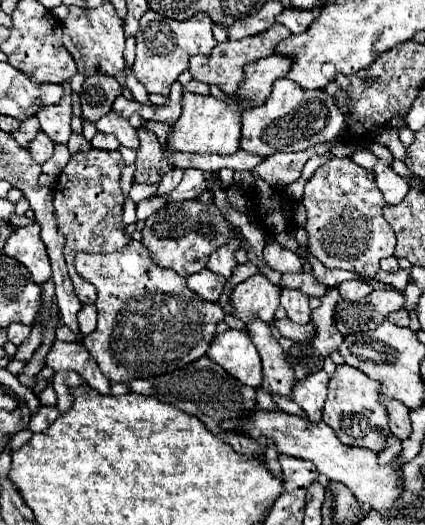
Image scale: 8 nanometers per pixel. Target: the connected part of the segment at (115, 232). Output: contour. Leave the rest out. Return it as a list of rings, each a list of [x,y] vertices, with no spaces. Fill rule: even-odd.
[[[90,149],[86,153],[76,153],[60,173],[58,183],[54,187],[54,209],[58,219],[58,231],[62,231],[62,235],[66,237],[64,253],[66,253],[68,273],[82,307],[96,303],[96,289],[88,281],[76,275],[74,255],[78,251],[114,253],[126,247],[130,241],[130,235],[124,233],[124,223],[122,223],[122,205],[124,205],[124,195],[120,189],[122,167],[124,159],[118,151]]]

